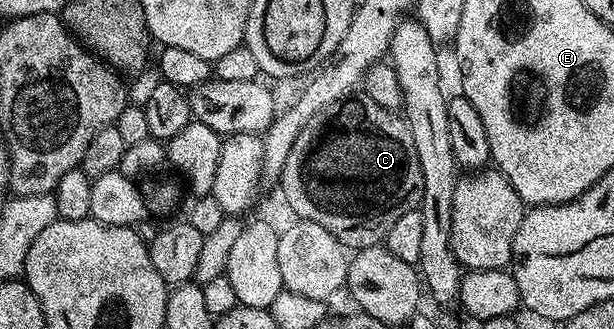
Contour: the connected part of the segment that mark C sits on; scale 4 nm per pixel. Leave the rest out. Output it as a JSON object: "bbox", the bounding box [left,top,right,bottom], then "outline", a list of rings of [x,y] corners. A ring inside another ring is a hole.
{"bbox":[280,95,424,251],"outline":[[[351,95],[346,100],[332,103],[330,107],[317,112],[312,119],[308,120],[291,146],[287,162],[284,163],[280,185],[282,185],[282,197],[286,200],[287,207],[295,213],[293,215],[295,218],[320,223],[320,227],[324,227],[324,231],[332,231],[332,235],[336,235],[338,242],[345,245],[350,251],[383,244],[388,230],[394,226],[396,219],[400,219],[400,215],[408,215],[408,211],[419,208],[424,195],[424,175],[420,175],[420,159],[416,156],[416,143],[412,143],[412,131],[409,125],[395,110],[380,107],[365,95]]]}

